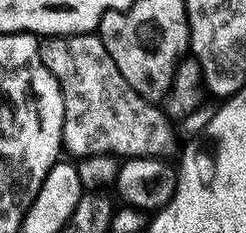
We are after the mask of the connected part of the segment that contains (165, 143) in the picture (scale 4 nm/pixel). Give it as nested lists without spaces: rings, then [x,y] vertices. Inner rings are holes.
[[[99,34],[87,35],[54,35],[45,38],[40,44],[40,56],[54,73],[64,98],[64,146],[75,157],[106,154],[124,159],[138,157],[168,157],[176,147],[177,132],[169,116],[153,100],[142,99],[134,89],[130,89],[130,81],[118,73],[118,65],[114,65],[114,57],[106,53],[106,45],[102,45]]]

